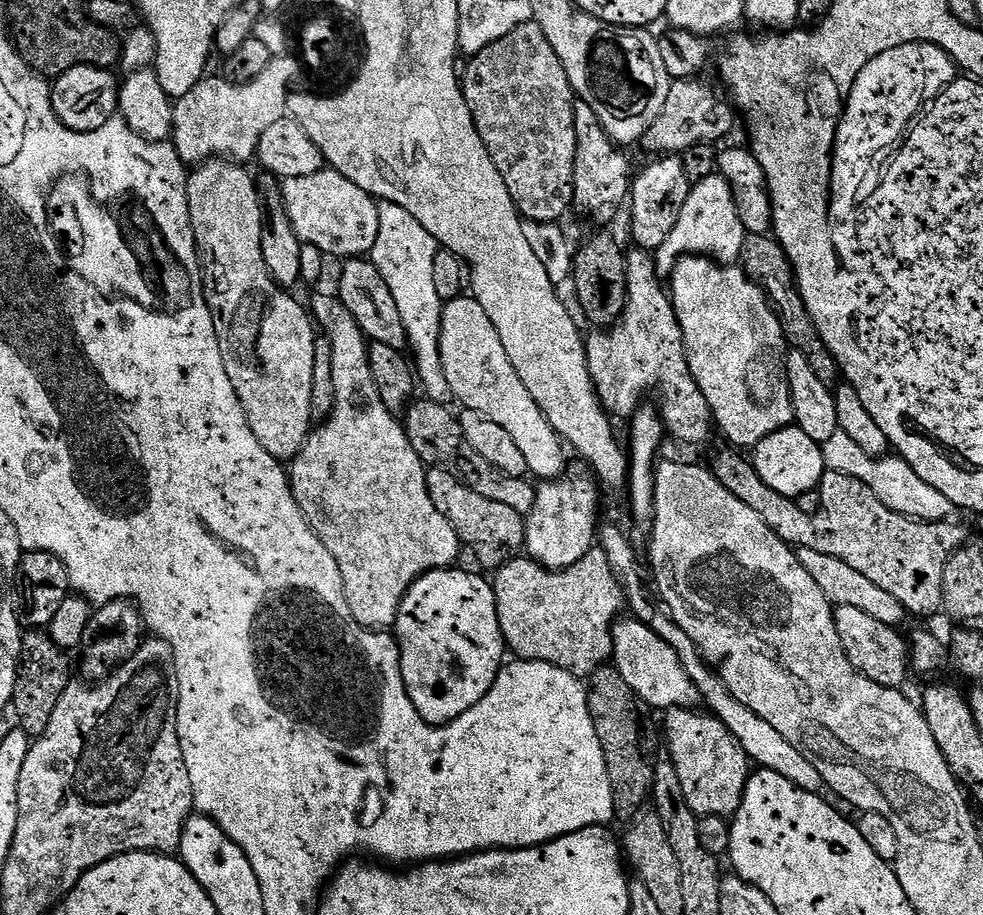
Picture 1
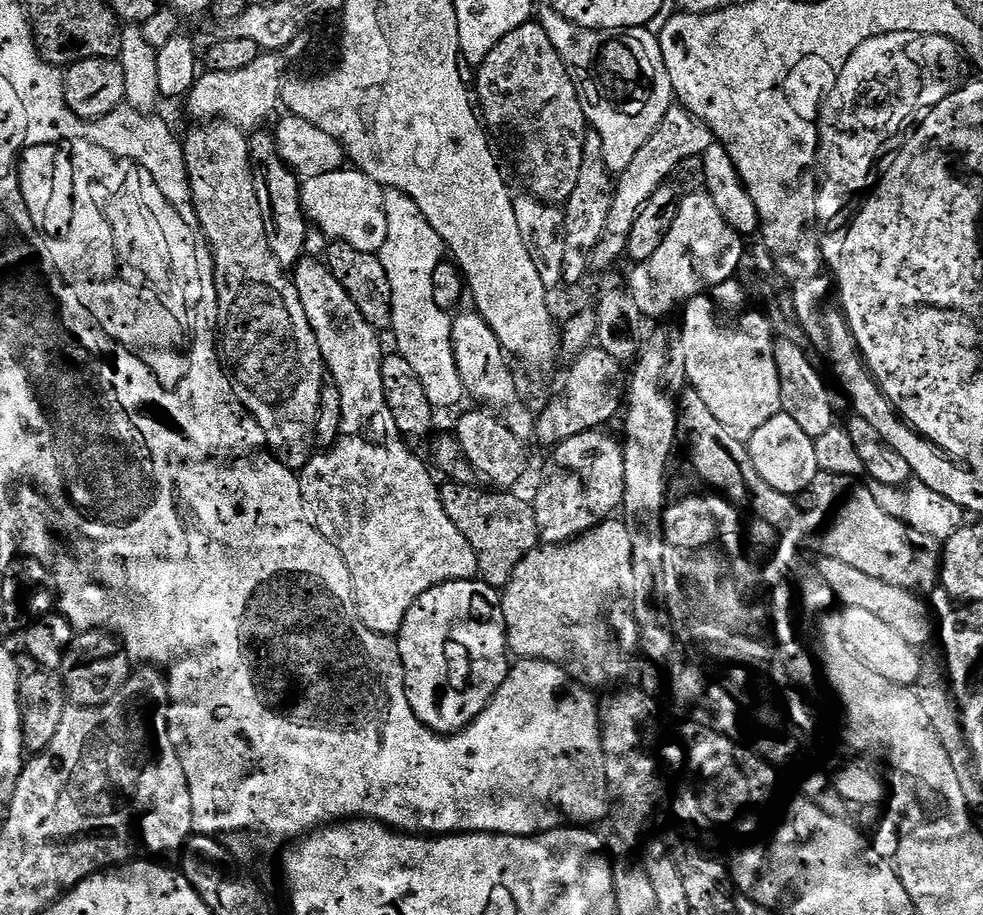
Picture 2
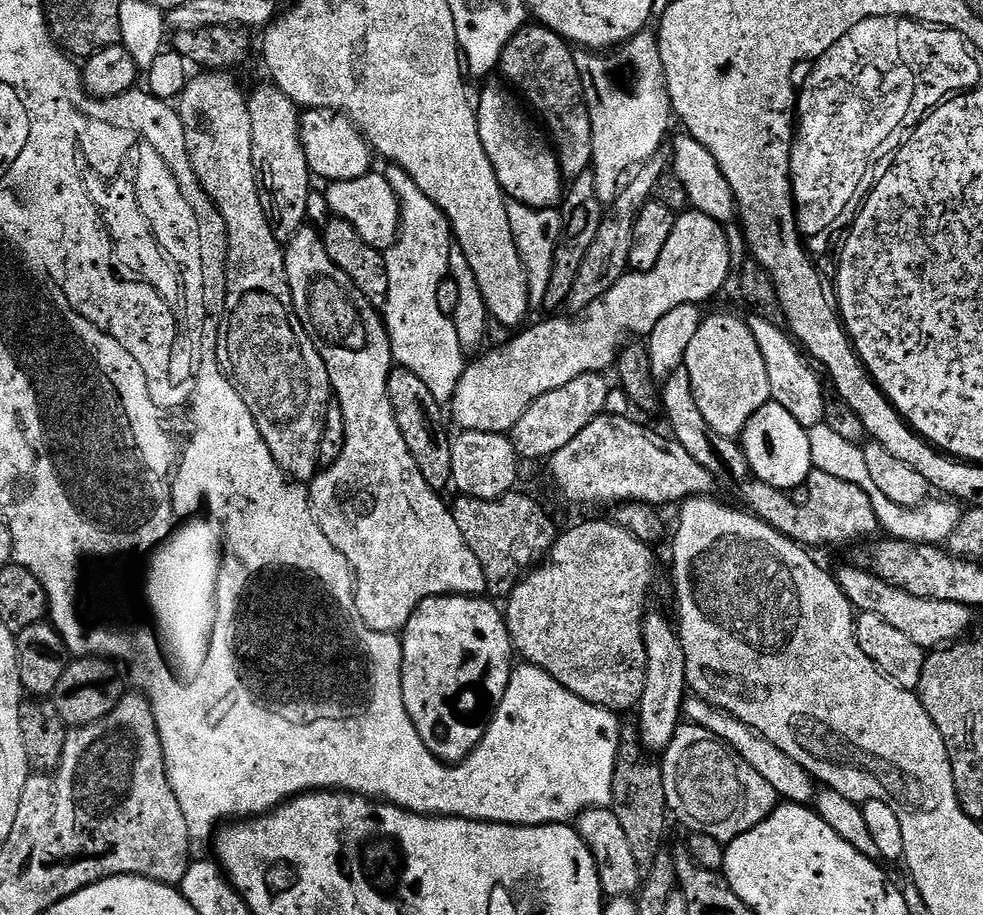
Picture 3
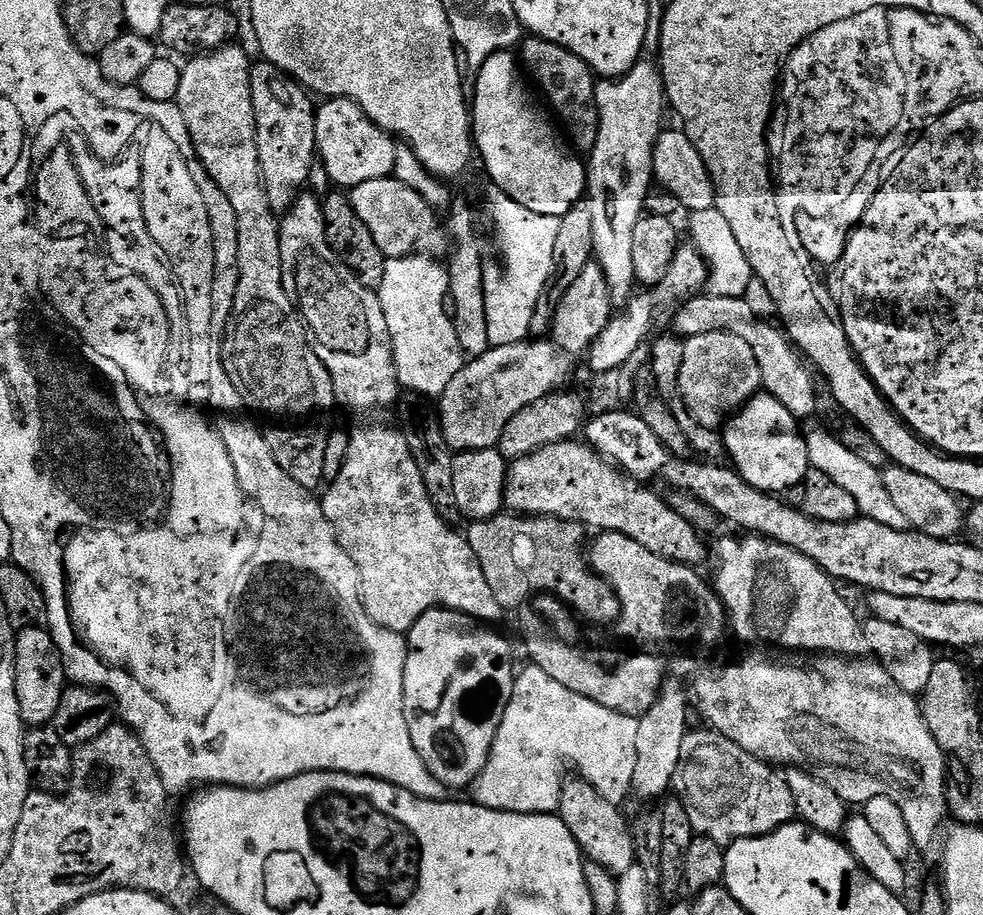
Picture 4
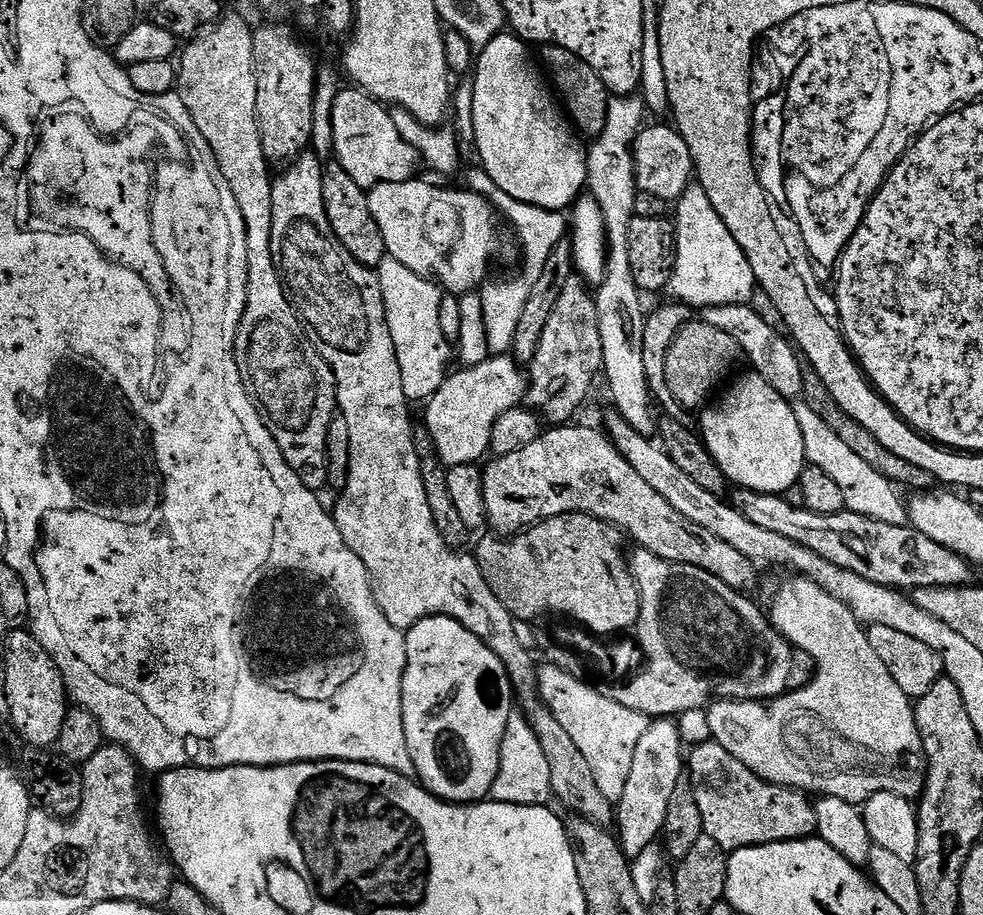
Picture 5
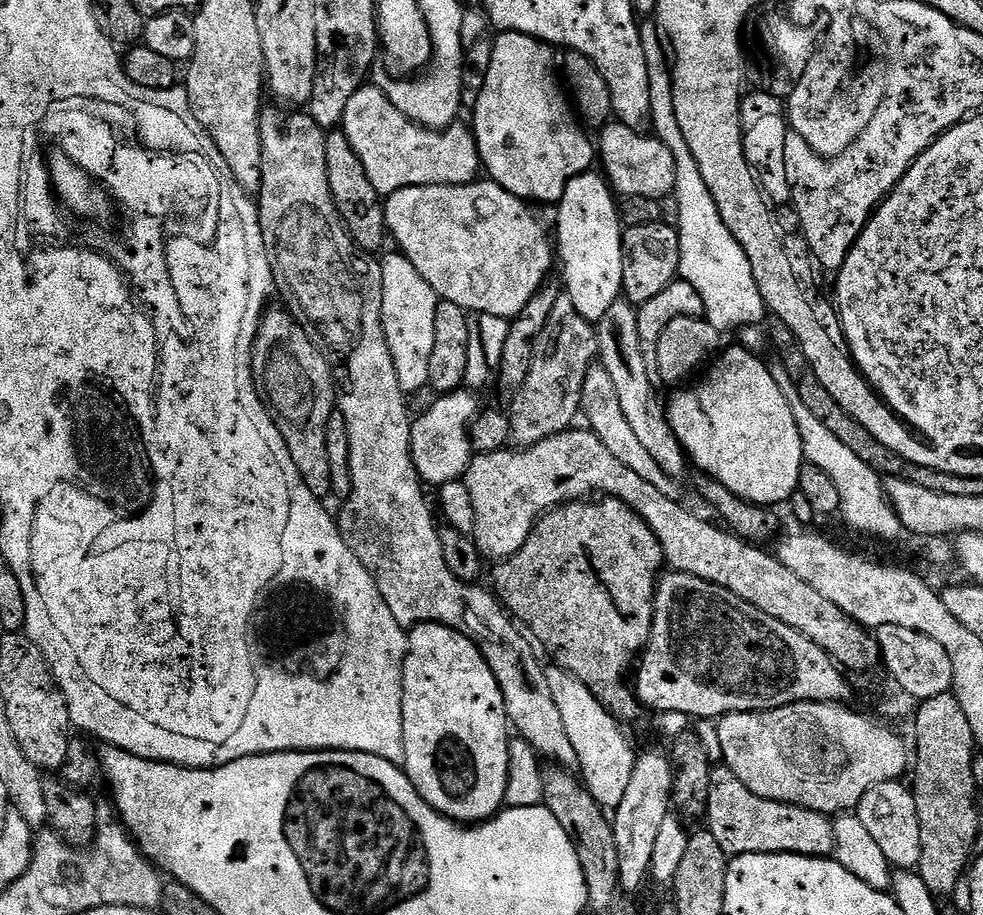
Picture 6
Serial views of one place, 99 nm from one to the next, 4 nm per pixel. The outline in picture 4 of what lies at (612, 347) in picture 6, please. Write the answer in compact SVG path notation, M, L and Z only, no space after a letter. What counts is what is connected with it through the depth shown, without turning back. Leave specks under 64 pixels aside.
M641 62L624 76L601 79L596 85L596 105L600 125L598 142L594 142L594 150L586 160L586 203L594 229L594 260L606 274L613 305L620 306L633 295L636 284L631 251L634 226L645 215L644 203L654 184L652 155L662 131L664 108L666 112L664 77L659 67Z

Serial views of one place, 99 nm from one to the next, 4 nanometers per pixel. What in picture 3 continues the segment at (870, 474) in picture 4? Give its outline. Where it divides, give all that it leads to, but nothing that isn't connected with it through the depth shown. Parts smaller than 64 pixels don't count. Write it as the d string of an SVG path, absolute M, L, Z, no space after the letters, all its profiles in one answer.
M825 423L809 428L808 437L810 438L810 458L813 469L819 474L831 474L834 478L842 478L842 482L850 482L858 486L858 490L866 490L866 498L870 498L870 506L874 506L874 514L878 518L881 529L891 539L905 540L911 544L947 545L949 538L954 534L954 526L958 526L962 515L959 503L936 498L940 500L934 501L933 499L919 508L898 506L898 502L890 502L890 498L886 498L886 494L882 494L882 490L878 490L877 484L870 479L861 445L846 442L846 438L841 438Z

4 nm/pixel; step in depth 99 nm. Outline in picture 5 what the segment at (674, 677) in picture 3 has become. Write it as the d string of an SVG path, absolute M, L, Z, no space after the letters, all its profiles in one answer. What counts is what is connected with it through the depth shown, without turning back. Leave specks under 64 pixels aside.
M672 718L653 719L646 734L642 734L638 741L638 750L634 750L626 790L622 790L622 798L614 808L614 828L618 833L620 849L629 858L642 854L646 846L661 839L670 797L685 775L686 756L683 751L680 753L680 728L676 724L679 723Z

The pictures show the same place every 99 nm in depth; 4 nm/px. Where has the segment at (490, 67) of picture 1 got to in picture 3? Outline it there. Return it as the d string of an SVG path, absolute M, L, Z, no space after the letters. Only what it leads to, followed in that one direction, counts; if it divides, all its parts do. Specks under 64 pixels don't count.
M529 23L506 43L498 72L521 97L524 95L532 103L531 111L544 119L543 127L555 147L561 173L575 178L589 171L592 166L592 123L573 45L543 24Z

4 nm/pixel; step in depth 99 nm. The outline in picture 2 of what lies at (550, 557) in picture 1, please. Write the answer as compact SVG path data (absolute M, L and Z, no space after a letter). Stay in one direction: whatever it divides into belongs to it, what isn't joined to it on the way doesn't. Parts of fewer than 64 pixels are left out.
M604 430L583 432L551 449L552 457L544 468L544 481L534 499L538 534L543 543L566 544L603 520L613 519L621 511L624 502L624 449L617 437L615 440L606 433Z

